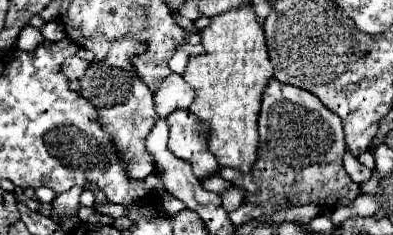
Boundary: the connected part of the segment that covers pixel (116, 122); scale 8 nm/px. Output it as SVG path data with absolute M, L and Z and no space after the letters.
M130 37L116 39L112 43L108 57L100 63L90 65L86 75L80 79L80 83L82 83L80 95L84 95L88 101L92 101L98 107L100 123L112 135L114 147L124 157L130 177L138 179L138 181L146 179L154 171L152 169L152 155L146 151L144 137L148 135L148 129L152 129L152 125L156 125L156 121L158 121L158 115L154 111L152 93L138 79L138 75L132 67L132 59L136 55L144 53L144 49L146 49L144 45L140 45L138 41L134 41Z

